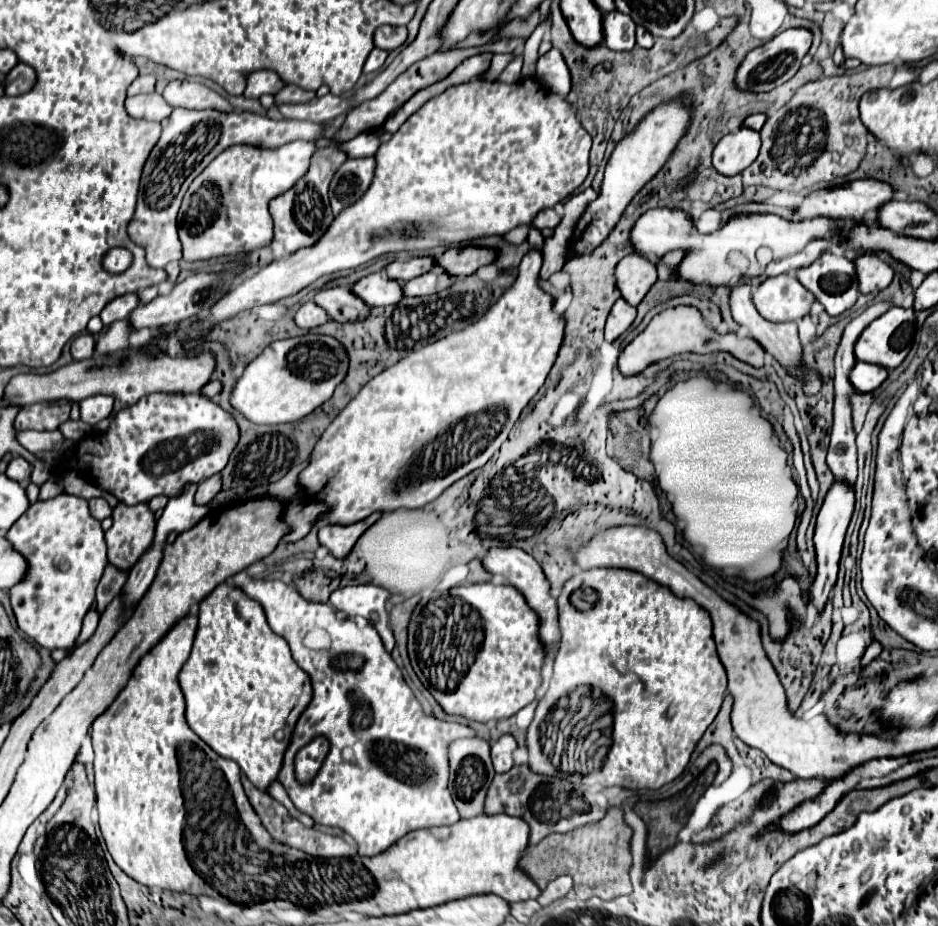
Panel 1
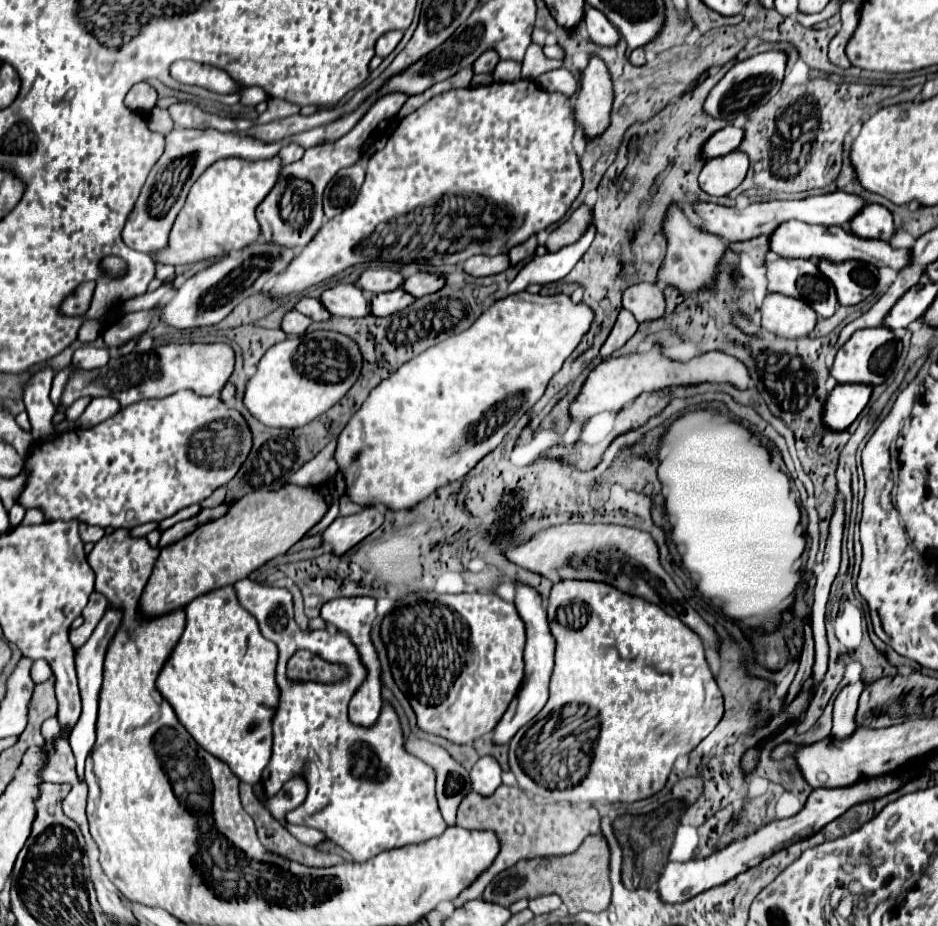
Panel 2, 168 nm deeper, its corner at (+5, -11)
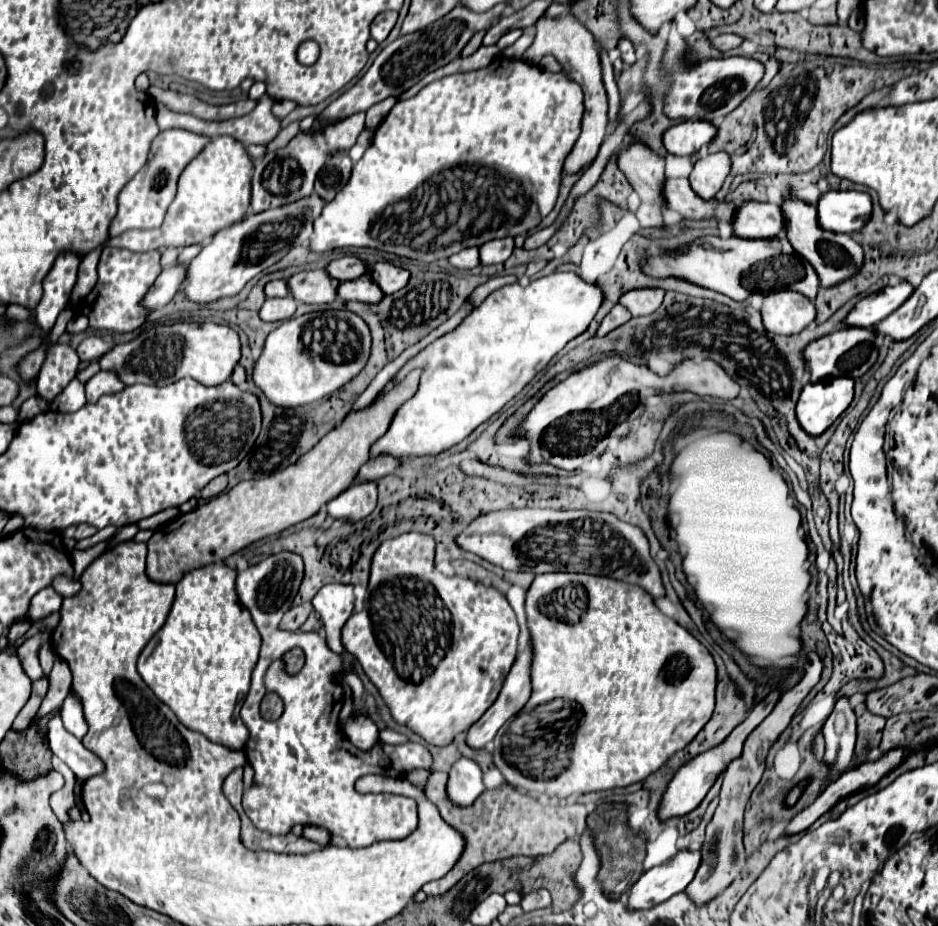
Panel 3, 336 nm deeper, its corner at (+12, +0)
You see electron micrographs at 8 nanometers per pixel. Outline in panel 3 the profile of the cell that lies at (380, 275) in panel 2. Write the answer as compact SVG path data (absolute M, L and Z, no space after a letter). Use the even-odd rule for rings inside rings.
M341 257L341 259L331 261L327 265L327 271L333 279L337 279L341 283L341 281L353 281L353 279L367 275L369 265L365 261L361 261L359 257Z

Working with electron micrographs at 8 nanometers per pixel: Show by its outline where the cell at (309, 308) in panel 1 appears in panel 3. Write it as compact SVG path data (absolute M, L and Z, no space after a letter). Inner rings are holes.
M293 297L285 299L267 299L259 311L259 317L263 321L287 321L295 315L297 303Z

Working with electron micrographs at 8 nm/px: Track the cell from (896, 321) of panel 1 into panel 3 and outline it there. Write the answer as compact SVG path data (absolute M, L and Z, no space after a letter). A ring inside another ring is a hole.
M841 327L833 333L813 341L805 349L805 359L809 361L809 367L813 371L811 381L817 383L827 377L851 377L851 379L863 377L877 363L879 349L877 349L875 341L877 341L875 331L863 329L863 327Z

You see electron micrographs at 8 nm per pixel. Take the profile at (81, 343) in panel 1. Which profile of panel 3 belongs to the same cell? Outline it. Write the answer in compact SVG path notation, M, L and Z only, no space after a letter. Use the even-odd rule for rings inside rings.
M91 335L81 341L81 345L77 347L77 355L81 361L91 361L91 359L99 359L101 355L105 355L111 347L113 347L113 343L101 339L97 335Z

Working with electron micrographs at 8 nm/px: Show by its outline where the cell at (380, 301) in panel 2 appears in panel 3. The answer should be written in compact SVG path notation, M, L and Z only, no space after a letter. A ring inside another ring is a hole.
M359 277L357 281L339 283L337 293L345 301L359 301L359 303L369 303L369 305L375 305L377 301L381 301L381 297L385 297L381 287L377 287L375 281L369 277Z

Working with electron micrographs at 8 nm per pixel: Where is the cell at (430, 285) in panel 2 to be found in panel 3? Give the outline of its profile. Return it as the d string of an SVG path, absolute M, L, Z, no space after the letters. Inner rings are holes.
M385 261L369 265L369 275L381 287L381 291L385 291L385 295L391 295L391 293L403 289L411 277L411 273L407 269L395 267L395 265L385 263Z

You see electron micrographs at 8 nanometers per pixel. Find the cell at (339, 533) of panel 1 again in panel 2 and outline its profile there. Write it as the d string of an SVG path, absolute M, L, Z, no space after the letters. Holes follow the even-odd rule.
M366 508L352 516L338 516L324 532L322 542L332 548L334 554L344 554L368 534L372 534L384 522L384 514L378 508Z

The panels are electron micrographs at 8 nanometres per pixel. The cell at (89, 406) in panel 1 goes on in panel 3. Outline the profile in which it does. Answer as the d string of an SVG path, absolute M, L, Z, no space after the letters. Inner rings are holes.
M99 371L97 375L93 375L87 385L85 385L85 391L87 391L87 403L97 403L99 397L103 395L111 395L111 393L117 393L125 389L125 385L121 381L117 381L117 377L113 377L111 373L103 373Z

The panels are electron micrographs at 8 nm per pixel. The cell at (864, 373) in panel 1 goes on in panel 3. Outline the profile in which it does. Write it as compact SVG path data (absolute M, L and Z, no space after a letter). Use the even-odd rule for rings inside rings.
M849 377L807 383L797 403L801 427L811 435L821 435L849 407L853 393L855 381L849 381Z

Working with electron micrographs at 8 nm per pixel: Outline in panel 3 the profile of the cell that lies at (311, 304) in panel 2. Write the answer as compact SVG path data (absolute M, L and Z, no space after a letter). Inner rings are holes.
M271 281L265 285L265 295L267 297L291 297L291 289L287 281Z

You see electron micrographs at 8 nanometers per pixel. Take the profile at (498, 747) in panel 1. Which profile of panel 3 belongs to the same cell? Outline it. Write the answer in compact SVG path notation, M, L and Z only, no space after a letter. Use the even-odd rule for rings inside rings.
M461 757L449 771L447 793L451 801L467 807L481 795L481 791L485 791L483 769L479 767L477 761Z

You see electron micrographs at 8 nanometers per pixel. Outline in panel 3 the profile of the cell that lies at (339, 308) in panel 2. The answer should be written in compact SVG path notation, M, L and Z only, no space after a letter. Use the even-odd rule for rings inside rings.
M301 271L289 281L293 297L303 303L333 303L337 299L337 281L329 273L321 271Z

